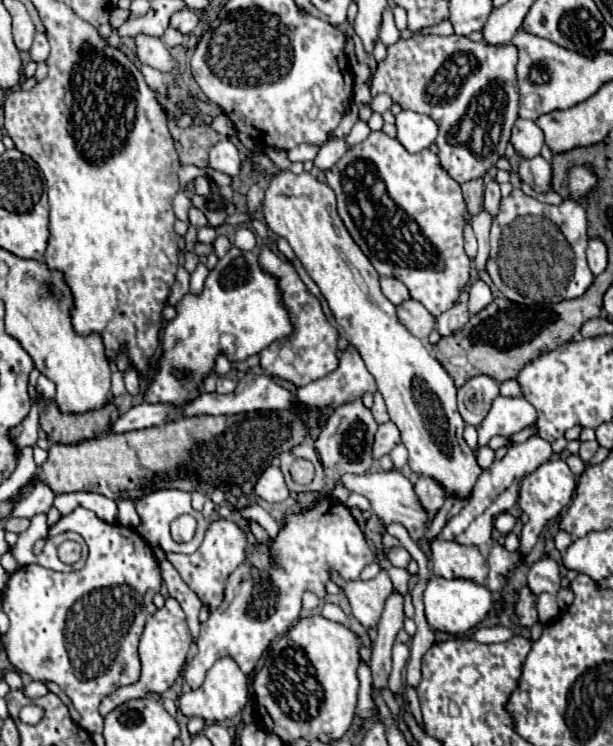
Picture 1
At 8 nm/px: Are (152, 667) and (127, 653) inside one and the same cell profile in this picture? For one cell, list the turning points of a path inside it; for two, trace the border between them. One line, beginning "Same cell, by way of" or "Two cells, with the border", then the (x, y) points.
Two cells, with the border (102, 702), (105, 696), (114, 692), (117, 688), (130, 686), (139, 681), (142, 664), (138, 653), (138, 645), (143, 635), (146, 619), (150, 614)

